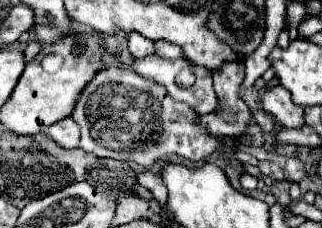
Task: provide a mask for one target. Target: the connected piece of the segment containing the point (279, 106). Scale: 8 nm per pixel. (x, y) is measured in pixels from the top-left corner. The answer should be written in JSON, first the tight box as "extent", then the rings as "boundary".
{"extent":[262,86,304,128],"boundary":[[[282,86],[268,88],[262,94],[262,106],[268,114],[272,114],[282,126],[286,128],[302,128],[304,122],[304,108],[292,102],[290,92]]]}

